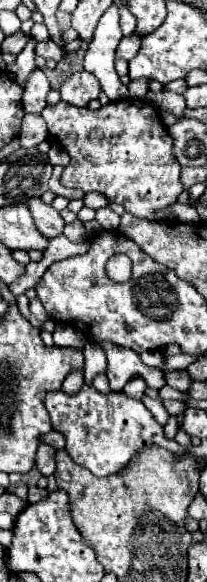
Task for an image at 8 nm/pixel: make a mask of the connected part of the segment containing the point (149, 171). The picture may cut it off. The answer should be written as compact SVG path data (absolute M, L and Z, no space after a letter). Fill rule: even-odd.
M118 100L102 106L96 112L90 112L84 106L58 102L56 106L46 106L42 110L42 118L48 124L48 132L56 134L62 148L70 154L70 164L64 168L60 180L64 186L106 194L110 202L122 204L126 212L138 218L158 220L158 212L166 212L166 220L174 220L174 214L168 208L174 206L180 192L184 192L180 182L180 164L172 150L172 136L152 104L144 100Z

